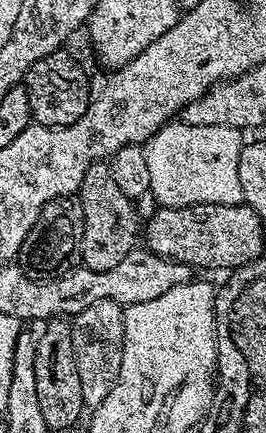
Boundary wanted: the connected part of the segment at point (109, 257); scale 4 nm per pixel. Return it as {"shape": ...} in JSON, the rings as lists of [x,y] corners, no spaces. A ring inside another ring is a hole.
{"shape":[[[94,163],[87,167],[79,190],[79,200],[83,207],[80,264],[91,271],[111,271],[111,267],[116,267],[120,261],[127,259],[132,249],[138,248],[138,206],[134,198],[119,191],[109,166],[105,163]]]}

